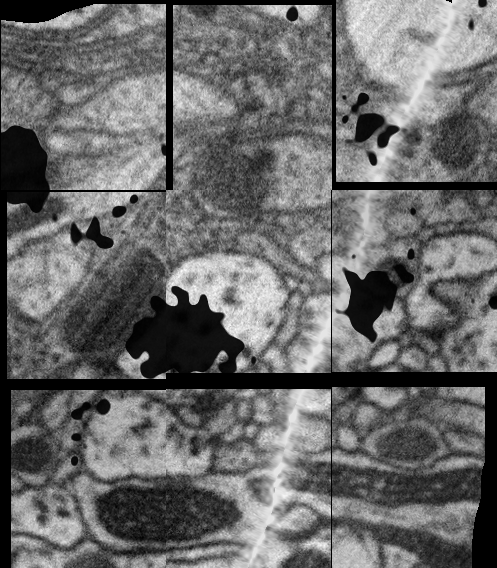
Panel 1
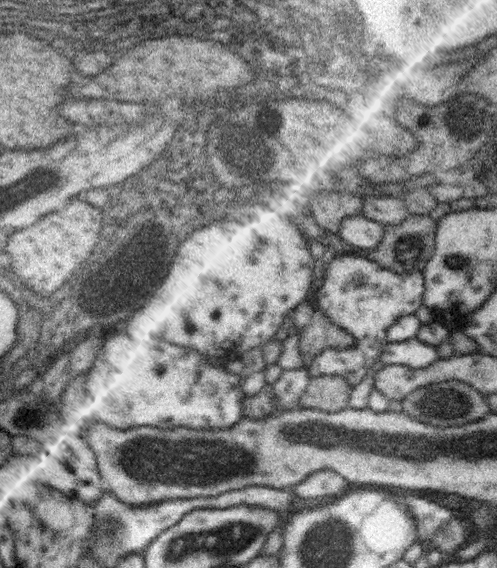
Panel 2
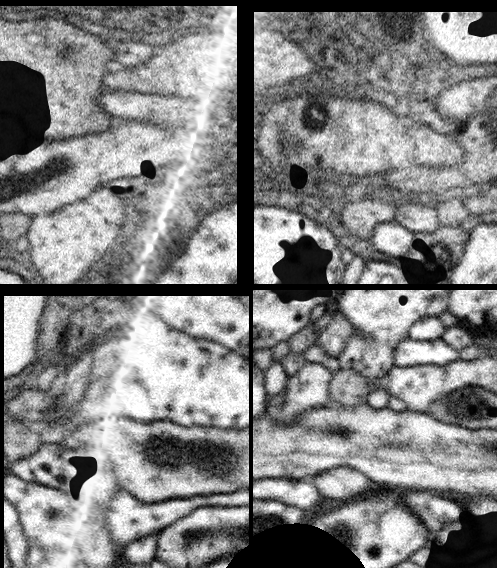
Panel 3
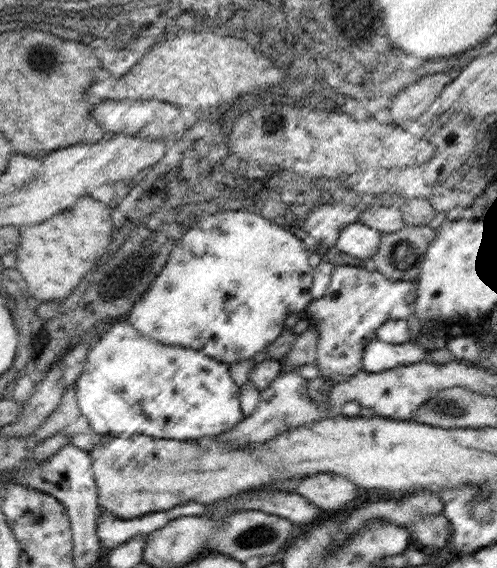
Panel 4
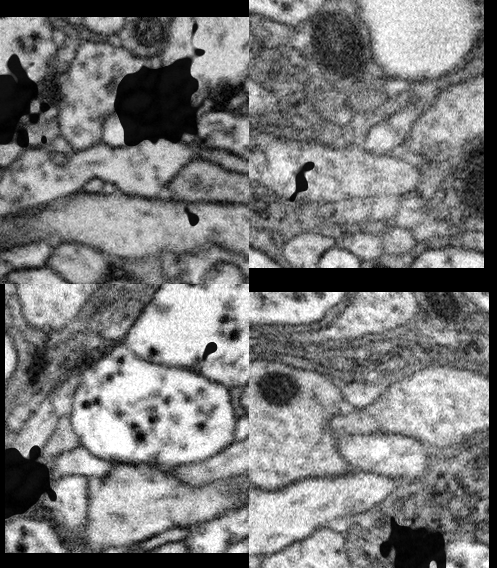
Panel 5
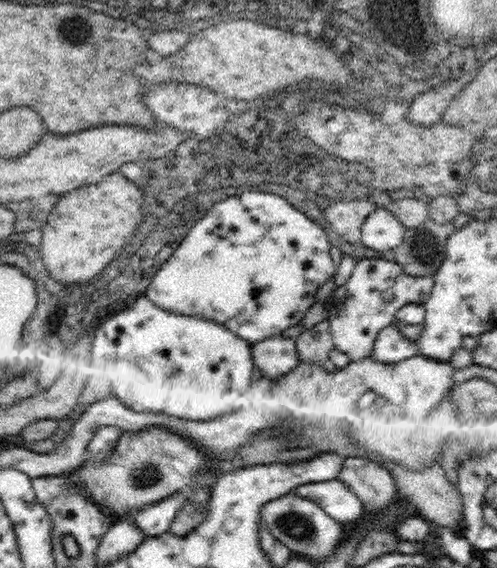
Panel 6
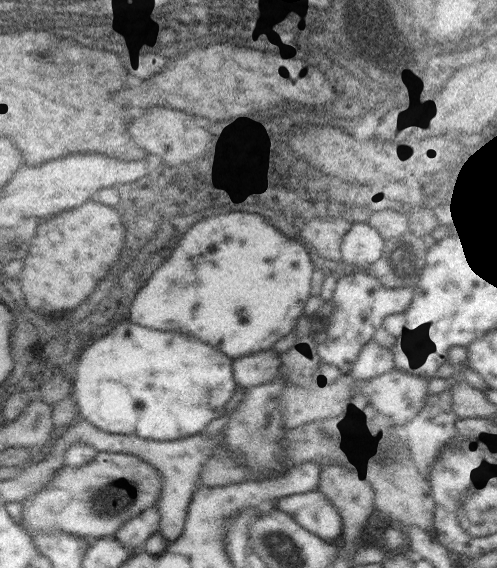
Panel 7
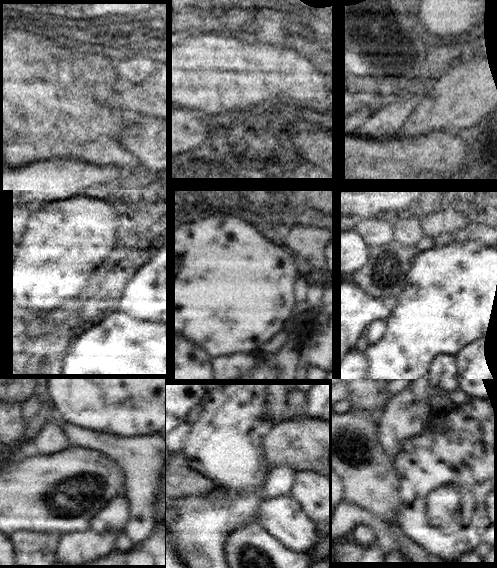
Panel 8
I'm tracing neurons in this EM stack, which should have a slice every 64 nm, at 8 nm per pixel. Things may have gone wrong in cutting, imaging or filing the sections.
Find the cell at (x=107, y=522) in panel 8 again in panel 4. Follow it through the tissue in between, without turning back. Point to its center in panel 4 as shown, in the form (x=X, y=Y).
(x=123, y=559)

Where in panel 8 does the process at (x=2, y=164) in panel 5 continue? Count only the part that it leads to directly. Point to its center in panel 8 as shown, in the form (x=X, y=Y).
(x=228, y=369)

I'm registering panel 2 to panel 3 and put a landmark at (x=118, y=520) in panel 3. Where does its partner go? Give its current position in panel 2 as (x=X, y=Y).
(x=106, y=530)

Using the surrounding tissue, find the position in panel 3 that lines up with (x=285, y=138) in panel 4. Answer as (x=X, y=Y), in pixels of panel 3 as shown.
(x=325, y=134)

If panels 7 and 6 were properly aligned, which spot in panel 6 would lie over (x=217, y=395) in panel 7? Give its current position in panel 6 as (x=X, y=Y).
(x=231, y=377)

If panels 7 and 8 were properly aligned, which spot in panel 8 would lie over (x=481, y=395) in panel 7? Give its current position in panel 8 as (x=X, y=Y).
(x=450, y=394)

